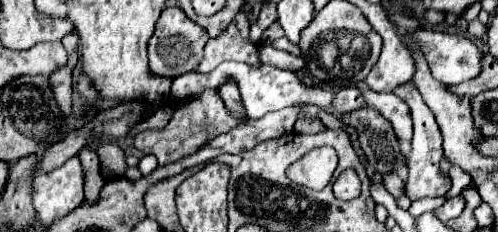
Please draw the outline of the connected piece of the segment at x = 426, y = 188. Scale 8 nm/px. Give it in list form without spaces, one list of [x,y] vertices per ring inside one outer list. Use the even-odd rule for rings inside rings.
[[[406,83],[402,87],[396,87],[394,93],[408,103],[410,115],[412,115],[412,121],[414,121],[412,153],[408,155],[408,171],[410,171],[410,177],[408,177],[408,183],[406,183],[406,195],[412,201],[414,199],[422,199],[422,197],[440,197],[440,195],[446,195],[446,191],[450,189],[452,183],[438,169],[438,161],[442,157],[442,135],[440,135],[440,129],[436,125],[434,113],[428,109],[428,105],[424,103],[424,99],[418,93],[418,89],[414,87],[414,83]]]

